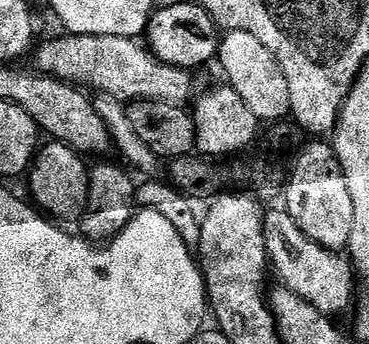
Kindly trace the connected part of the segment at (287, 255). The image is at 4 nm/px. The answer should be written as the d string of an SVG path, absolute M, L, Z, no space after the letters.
M267 213L264 217L264 240L269 265L278 273L277 281L293 294L303 298L312 308L327 316L342 314L352 306L352 266L341 253L326 250L308 240L290 215Z

